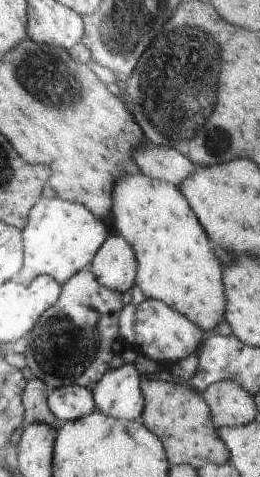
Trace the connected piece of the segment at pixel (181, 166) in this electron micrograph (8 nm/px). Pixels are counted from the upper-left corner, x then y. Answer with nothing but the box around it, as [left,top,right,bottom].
[135,142,195,184]

